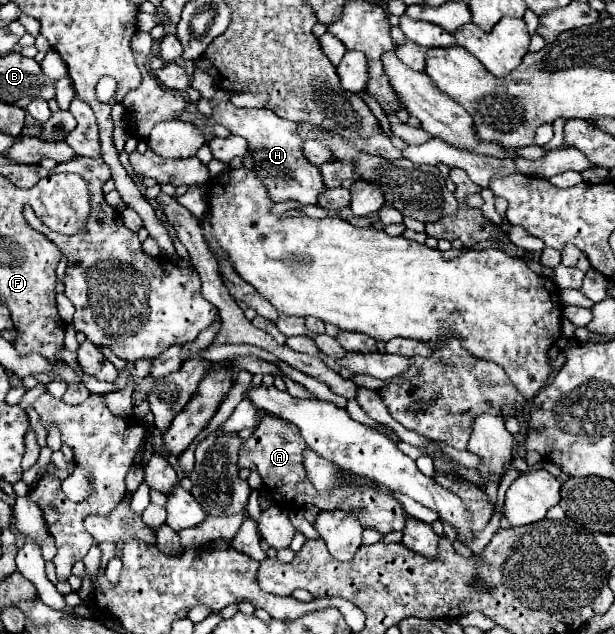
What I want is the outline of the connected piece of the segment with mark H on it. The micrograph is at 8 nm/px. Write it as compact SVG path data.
M216 90L212 102L212 118L226 126L232 134L248 140L248 148L254 150L254 168L260 172L260 180L268 186L268 194L274 202L296 200L300 204L318 204L318 194L324 190L320 180L320 172L314 164L308 164L304 156L300 156L302 140L296 136L296 124L282 120L268 108L236 108L230 102L230 92Z

